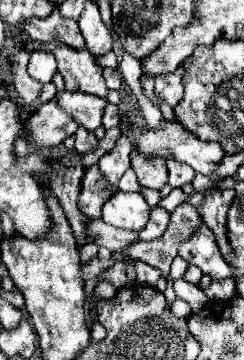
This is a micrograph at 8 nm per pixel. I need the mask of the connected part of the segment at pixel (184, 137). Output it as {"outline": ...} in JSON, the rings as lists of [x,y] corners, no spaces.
{"outline":[[[163,122],[159,128],[145,130],[139,136],[139,140],[137,140],[137,150],[147,160],[151,160],[151,158],[169,160],[169,156],[173,156],[173,160],[183,162],[183,164],[189,164],[195,172],[201,172],[201,174],[215,172],[219,168],[219,160],[223,158],[221,144],[217,144],[217,142],[203,142],[197,136],[191,136],[189,132],[185,132],[183,126],[177,124],[177,122]]]}

